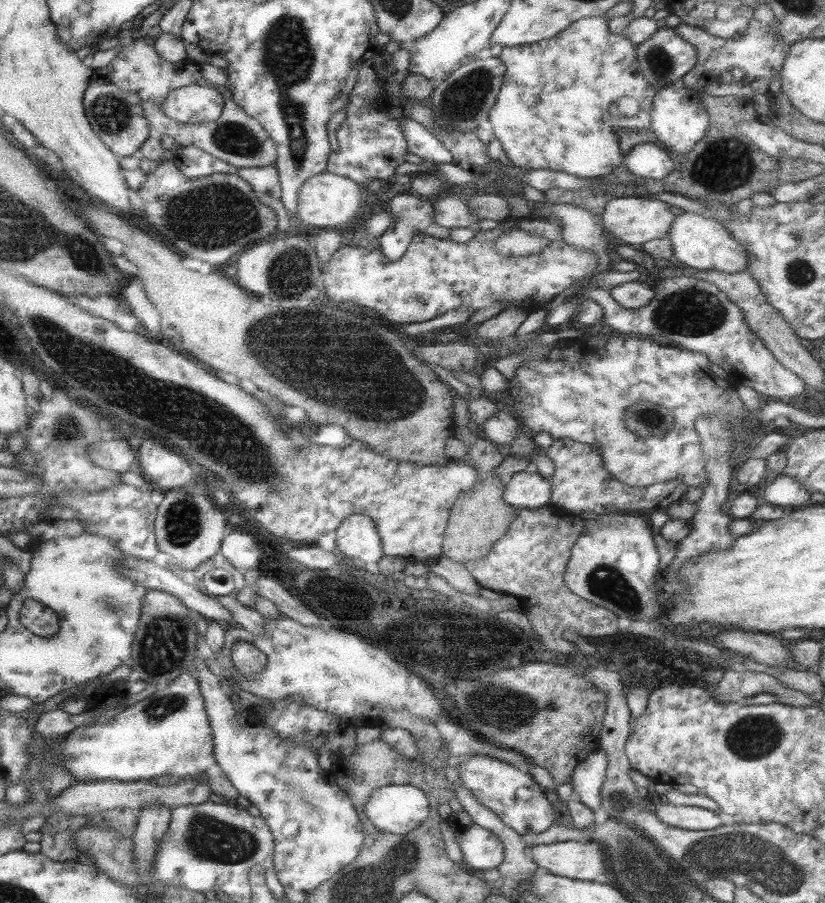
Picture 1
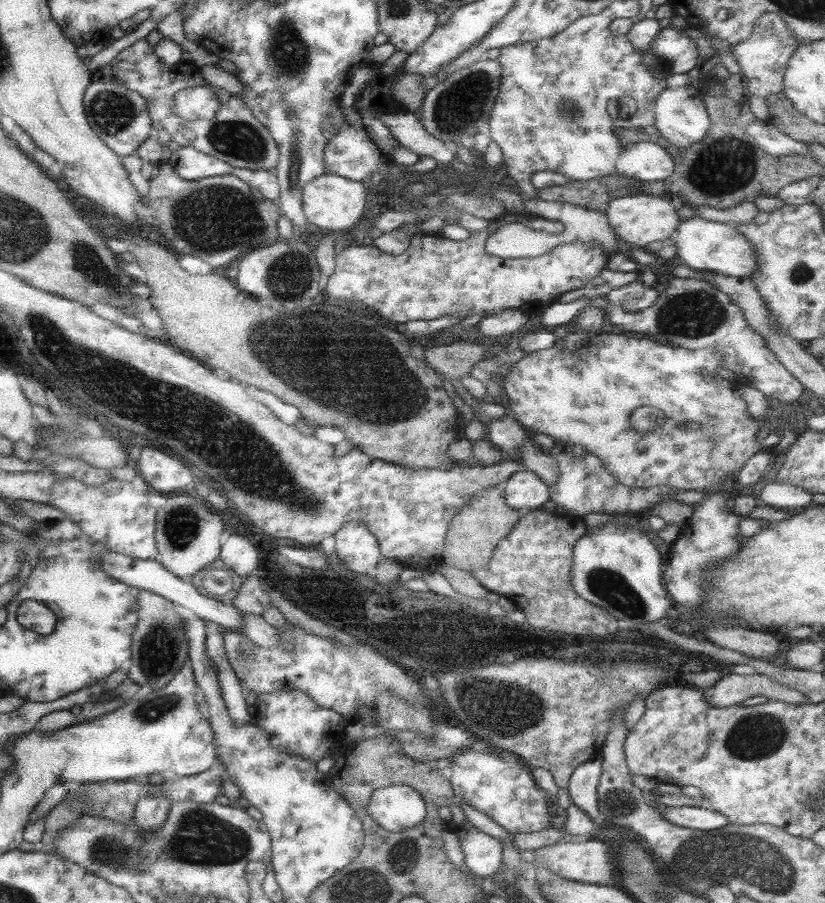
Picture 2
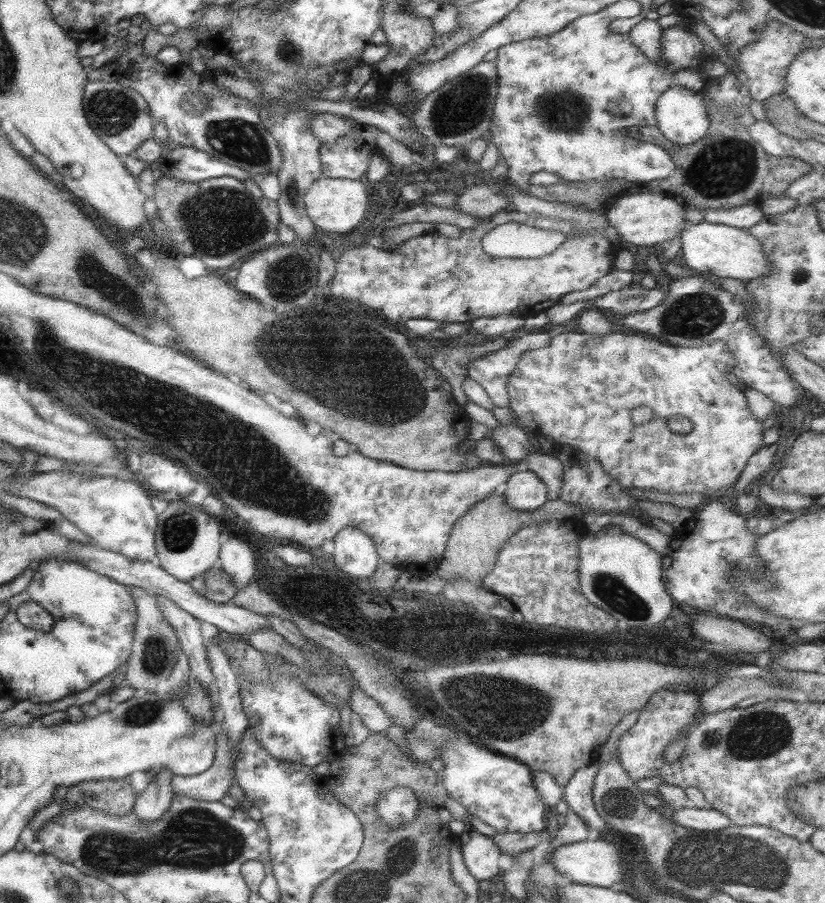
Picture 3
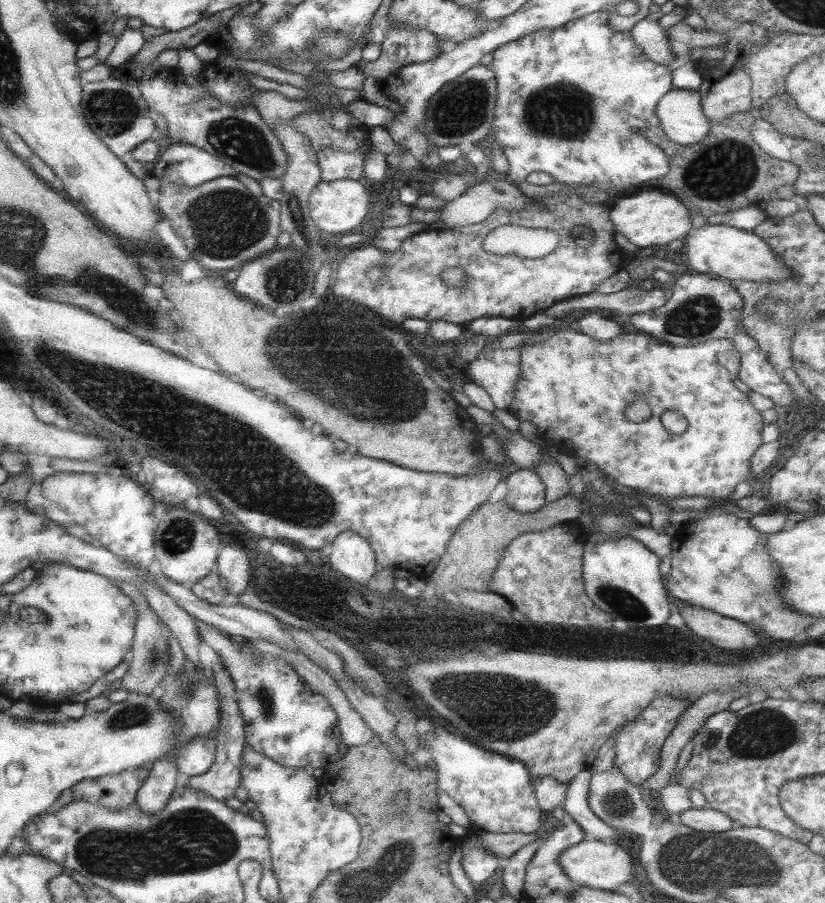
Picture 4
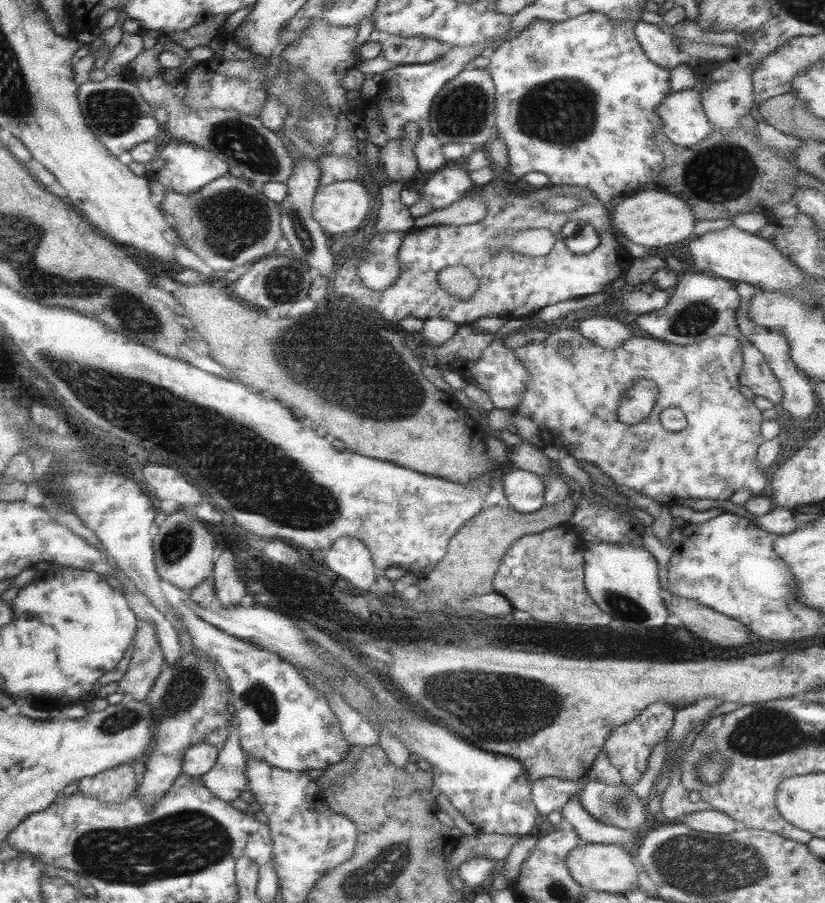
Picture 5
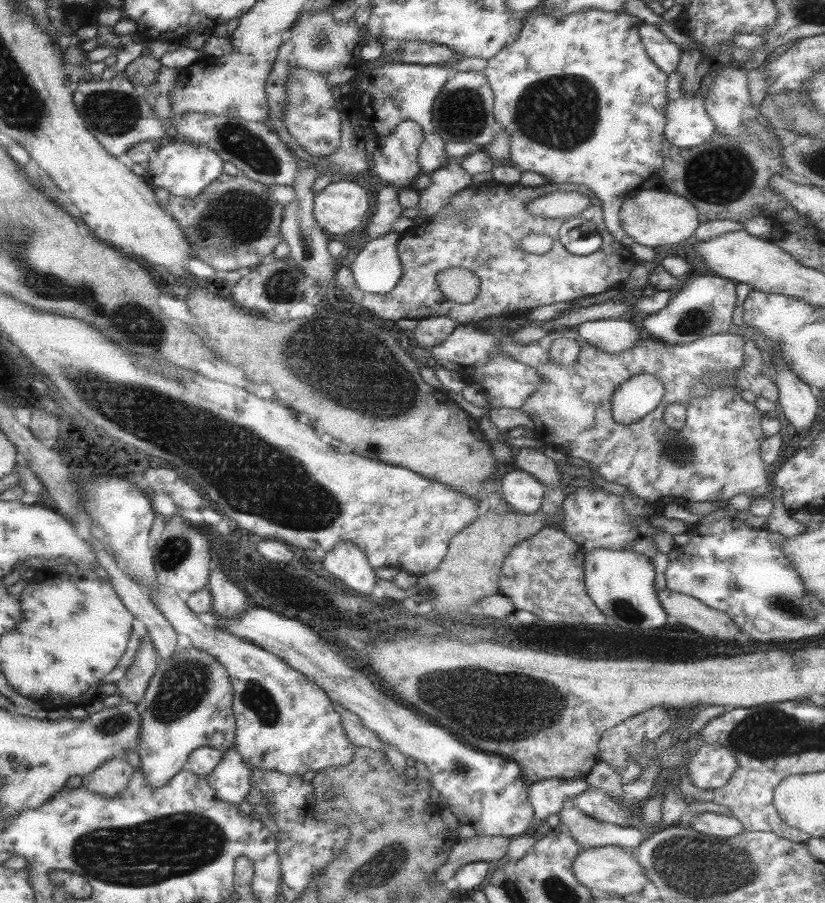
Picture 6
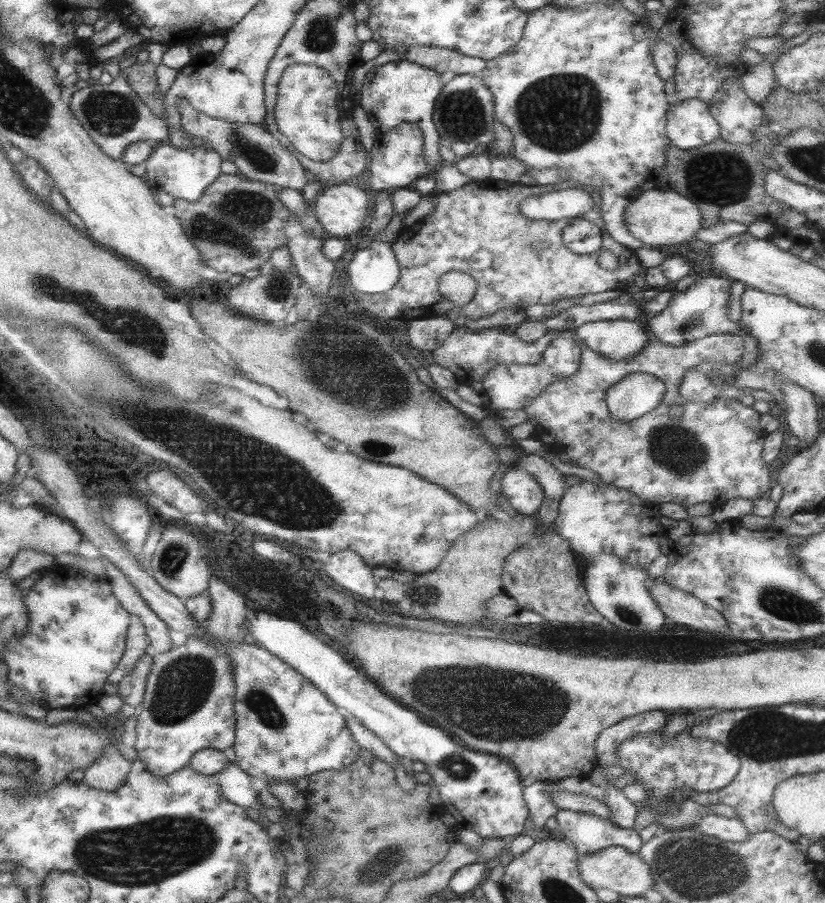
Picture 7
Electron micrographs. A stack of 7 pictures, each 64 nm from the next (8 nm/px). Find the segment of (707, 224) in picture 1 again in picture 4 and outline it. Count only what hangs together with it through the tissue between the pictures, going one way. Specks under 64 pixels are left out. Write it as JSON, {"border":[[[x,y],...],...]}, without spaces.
{"border":[[[703,225],[692,229],[684,237],[683,254],[687,266],[711,278],[727,279],[734,284],[742,280],[776,283],[790,277],[790,272],[778,260],[769,246],[751,231],[725,225]]]}

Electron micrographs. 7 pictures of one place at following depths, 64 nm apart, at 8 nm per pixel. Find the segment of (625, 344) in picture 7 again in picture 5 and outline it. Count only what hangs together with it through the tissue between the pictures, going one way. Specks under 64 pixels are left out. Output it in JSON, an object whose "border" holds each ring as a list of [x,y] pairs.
{"border":[[[592,315],[591,318],[585,318],[572,325],[582,338],[605,350],[613,350],[632,336],[627,325],[608,316]]]}

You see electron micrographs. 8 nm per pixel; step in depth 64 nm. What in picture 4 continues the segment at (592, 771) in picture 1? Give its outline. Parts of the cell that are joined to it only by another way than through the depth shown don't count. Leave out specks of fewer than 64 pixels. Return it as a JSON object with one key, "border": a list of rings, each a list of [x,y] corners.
{"border":[[[590,769],[577,773],[568,783],[566,783],[565,800],[561,803],[561,808],[575,822],[584,835],[591,836],[594,840],[599,840],[605,844],[616,843],[619,839],[619,832],[606,826],[587,806],[587,793],[589,779],[592,775]]]}

